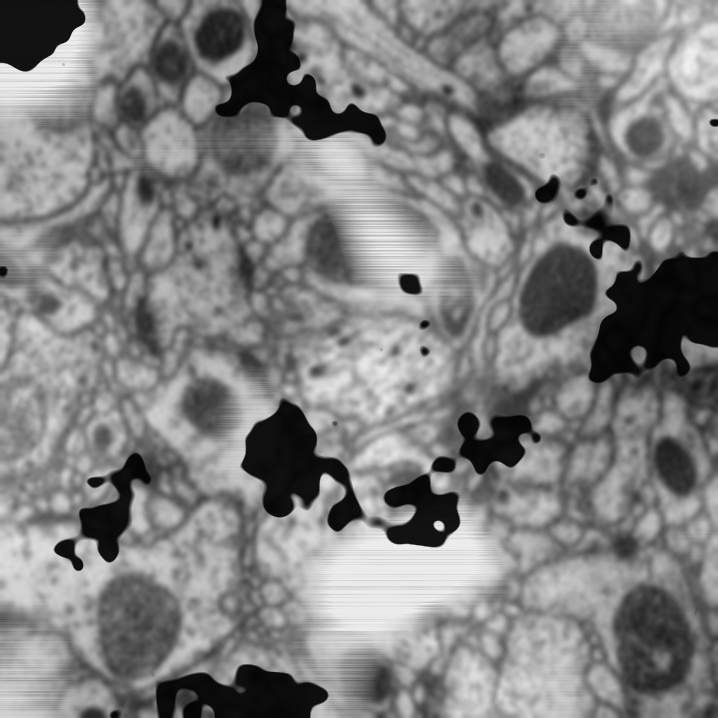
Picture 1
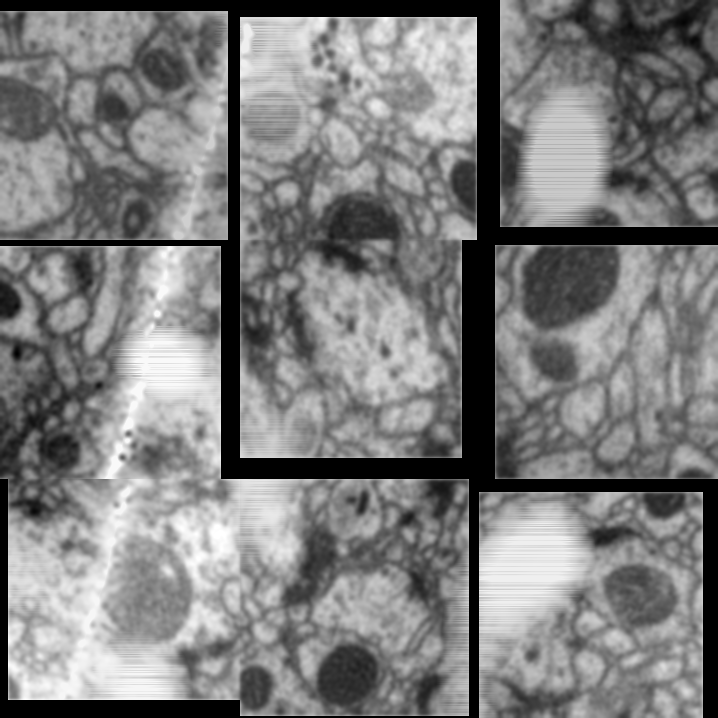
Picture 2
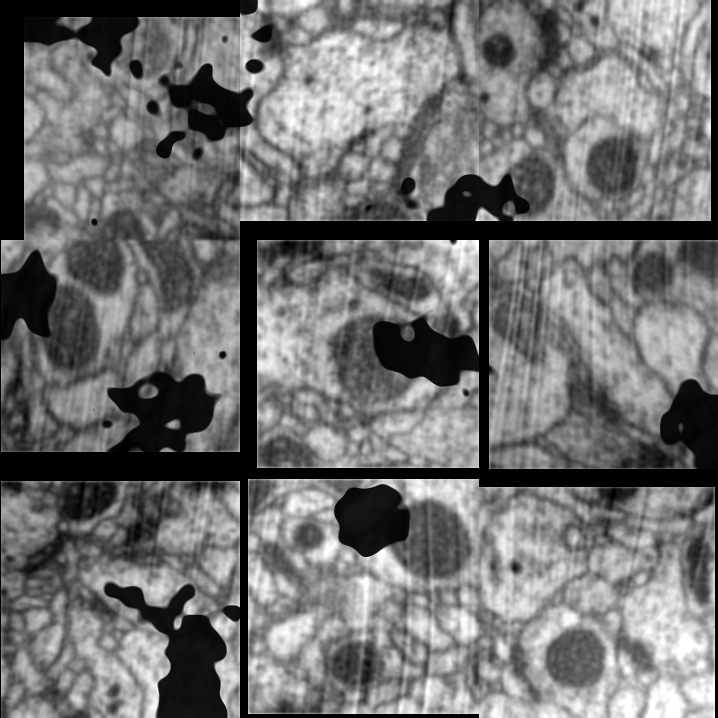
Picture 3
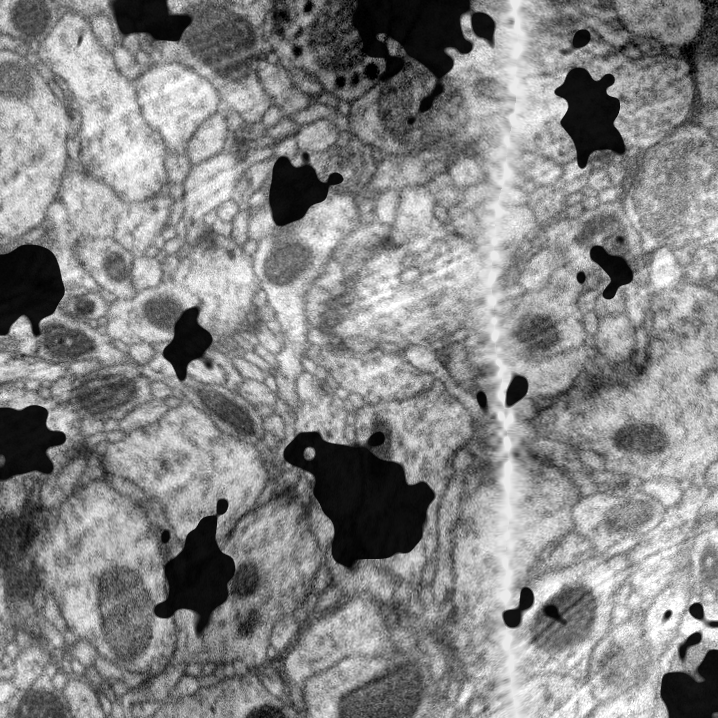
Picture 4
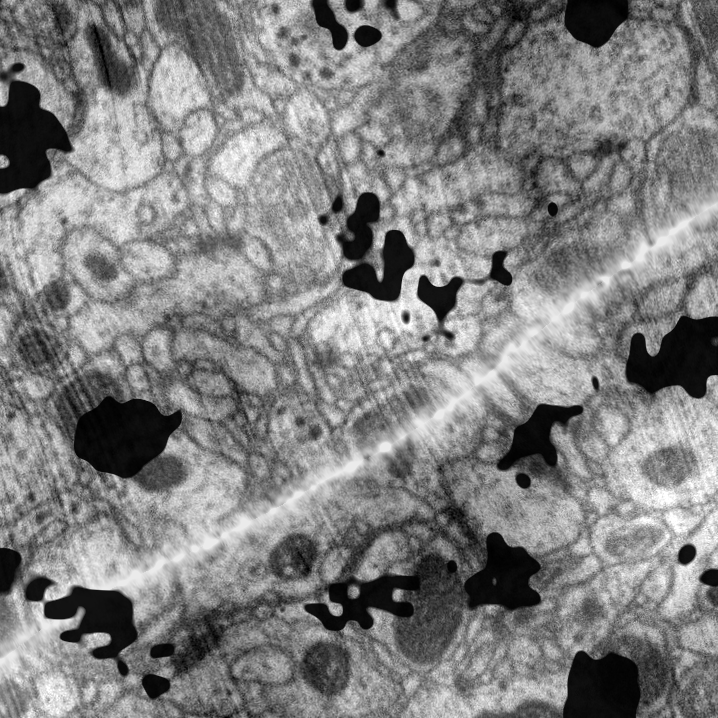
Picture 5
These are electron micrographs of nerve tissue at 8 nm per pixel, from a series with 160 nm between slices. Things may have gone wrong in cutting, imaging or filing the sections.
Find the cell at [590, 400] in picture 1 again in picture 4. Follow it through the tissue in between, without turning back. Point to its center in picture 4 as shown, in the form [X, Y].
[534, 378]

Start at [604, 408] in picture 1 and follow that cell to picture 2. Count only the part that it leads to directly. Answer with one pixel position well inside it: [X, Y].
[622, 387]

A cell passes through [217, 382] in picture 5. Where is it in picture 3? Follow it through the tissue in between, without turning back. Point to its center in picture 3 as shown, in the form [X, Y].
[463, 626]

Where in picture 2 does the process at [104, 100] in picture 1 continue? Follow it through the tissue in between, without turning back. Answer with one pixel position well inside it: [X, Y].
[83, 100]

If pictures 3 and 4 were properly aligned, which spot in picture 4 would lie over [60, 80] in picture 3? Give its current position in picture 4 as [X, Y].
[255, 93]

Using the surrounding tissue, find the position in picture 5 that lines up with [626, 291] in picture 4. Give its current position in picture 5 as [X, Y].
[664, 312]

